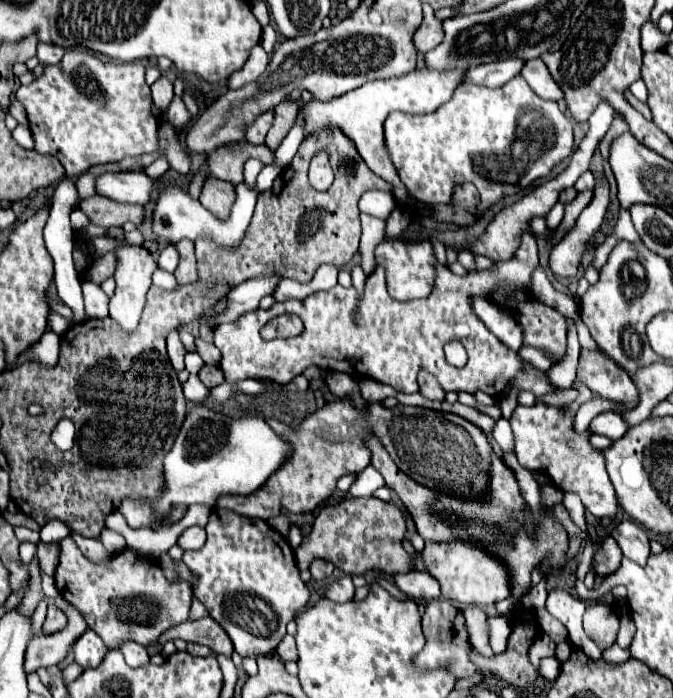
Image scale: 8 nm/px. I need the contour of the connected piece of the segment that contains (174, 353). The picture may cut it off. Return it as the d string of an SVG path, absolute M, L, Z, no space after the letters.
M172 331L168 333L166 337L166 349L168 349L168 357L170 357L170 363L176 371L182 371L184 369L184 345L178 337L178 331Z

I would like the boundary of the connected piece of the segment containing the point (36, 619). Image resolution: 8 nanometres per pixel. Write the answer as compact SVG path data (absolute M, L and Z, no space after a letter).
M41 601L32 614L32 630L35 635L41 634L41 628L46 617L47 608L47 602Z

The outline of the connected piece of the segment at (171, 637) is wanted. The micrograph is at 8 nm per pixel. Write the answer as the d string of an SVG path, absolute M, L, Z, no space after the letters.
M204 617L198 621L186 621L182 625L176 625L176 627L168 629L166 633L162 633L162 637L158 637L158 643L164 645L166 641L176 641L176 639L184 639L186 643L206 645L214 653L232 655L230 637L226 637L226 633L222 633L222 627L212 617Z

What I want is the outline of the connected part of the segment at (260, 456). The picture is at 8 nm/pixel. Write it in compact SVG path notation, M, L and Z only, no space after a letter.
M190 405L188 417L176 437L172 451L164 457L164 491L156 501L148 499L126 499L120 505L120 513L126 517L130 527L152 527L162 521L174 503L192 505L204 503L214 507L214 501L220 495L250 495L266 479L270 473L282 465L282 459L290 455L290 445L282 441L258 413L254 417L232 419L218 411L208 409L206 405Z

